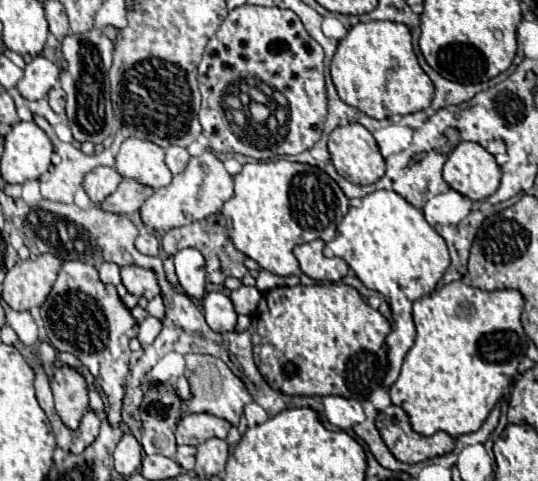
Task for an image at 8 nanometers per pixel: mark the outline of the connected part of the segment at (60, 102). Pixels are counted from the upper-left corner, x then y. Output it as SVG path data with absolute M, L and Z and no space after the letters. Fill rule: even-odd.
M54 86L50 92L48 92L48 102L52 106L54 112L58 114L64 114L64 106L66 106L66 96L64 96L64 90L60 86Z

